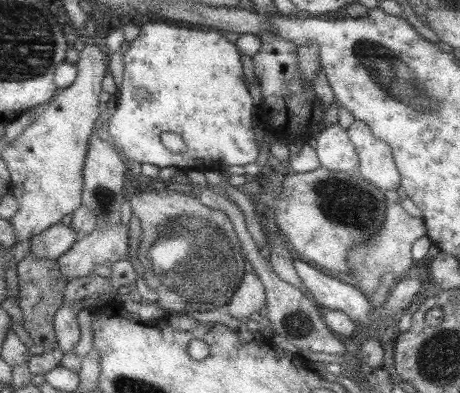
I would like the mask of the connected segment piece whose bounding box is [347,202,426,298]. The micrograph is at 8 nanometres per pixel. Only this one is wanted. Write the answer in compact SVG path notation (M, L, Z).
M398 202L387 204L384 222L377 228L376 232L363 243L355 245L348 253L351 263L349 276L354 278L359 285L359 291L365 297L371 295L379 286L380 279L386 272L392 272L397 279L406 276L411 263L411 248L417 238L426 236L425 225L421 217L413 218L404 212Z

